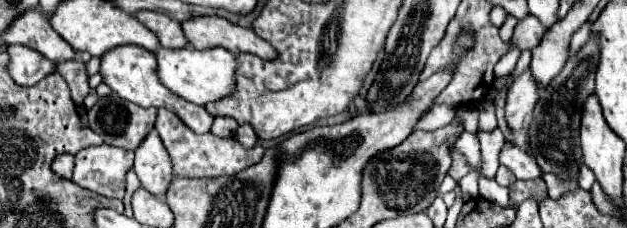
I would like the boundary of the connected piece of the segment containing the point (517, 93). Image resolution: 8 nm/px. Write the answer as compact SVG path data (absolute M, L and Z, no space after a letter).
M531 69L517 75L507 93L507 123L513 131L521 129L539 99L539 83L533 79Z

